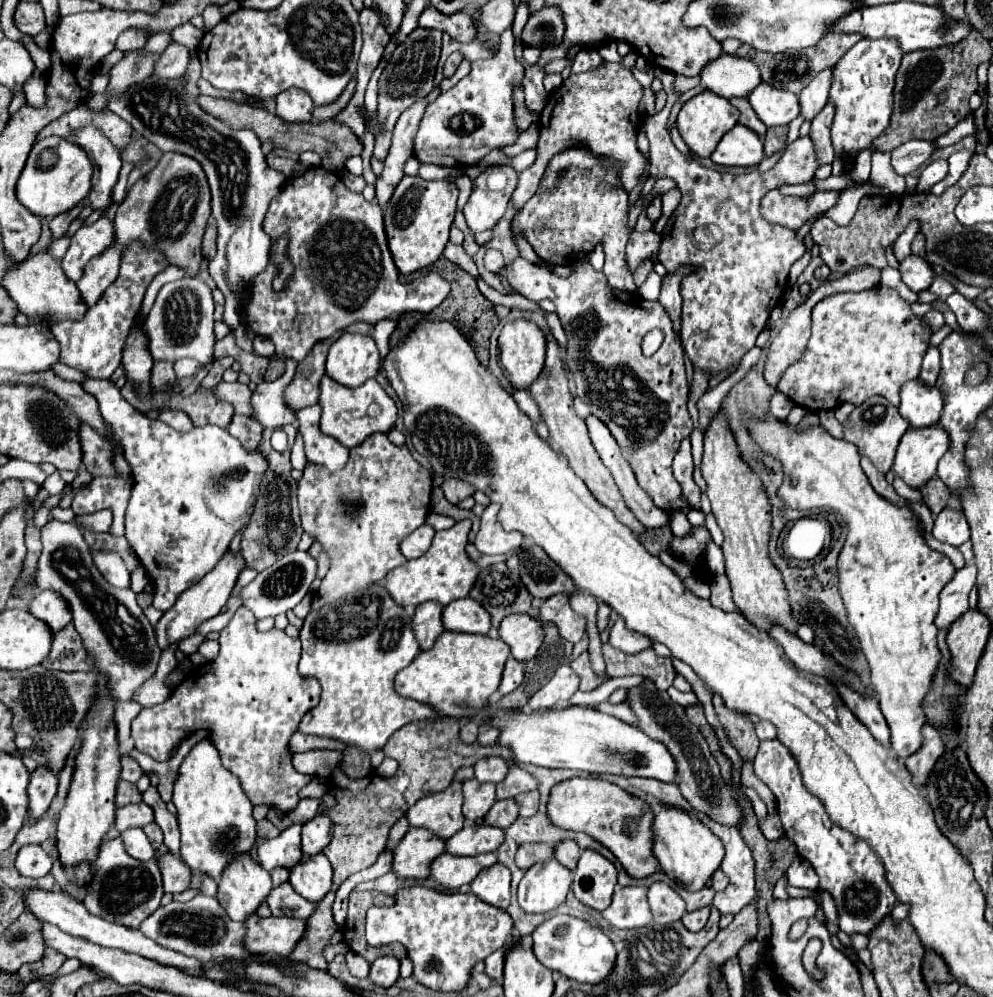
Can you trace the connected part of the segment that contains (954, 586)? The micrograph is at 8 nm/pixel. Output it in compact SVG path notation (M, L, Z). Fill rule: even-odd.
M966 562L962 570L956 570L954 578L944 586L940 594L940 610L936 614L936 628L946 630L950 624L968 610L968 594L976 582L974 562Z

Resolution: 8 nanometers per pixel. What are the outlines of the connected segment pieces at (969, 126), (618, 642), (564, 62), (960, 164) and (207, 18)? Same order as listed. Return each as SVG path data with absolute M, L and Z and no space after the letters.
M968 114L968 118L960 120L946 136L940 136L940 138L936 140L936 144L938 144L940 148L952 146L952 144L960 142L960 140L966 138L966 136L974 136L974 132L976 132L976 120L974 120L974 114Z
M618 618L610 630L610 644L616 646L618 650L624 650L626 654L636 654L636 652L642 652L644 648L648 648L652 642L646 636L642 636L640 632L628 630L624 620Z
M562 58L562 60L552 60L546 68L544 68L544 72L546 74L560 74L566 66L572 66L572 62L574 62L574 58Z
M961 150L952 154L948 158L949 170L947 176L932 186L938 187L938 196L960 179L960 176L962 176L962 174L965 172L968 162L972 156L973 153L969 152L968 150Z
M208 6L202 16L204 16L204 26L206 26L206 30L214 28L214 26L222 20L222 16L220 16L220 12L218 12L218 6Z

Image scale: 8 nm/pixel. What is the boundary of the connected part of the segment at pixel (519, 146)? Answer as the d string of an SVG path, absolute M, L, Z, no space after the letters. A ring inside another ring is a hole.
M532 124L526 132L522 132L522 136L518 138L516 144L503 146L501 150L504 150L506 154L510 154L510 156L516 156L516 154L520 154L520 152L524 152L524 150L528 150L528 148L534 148L534 146L538 144L538 138L540 138L538 134L540 134L538 124Z

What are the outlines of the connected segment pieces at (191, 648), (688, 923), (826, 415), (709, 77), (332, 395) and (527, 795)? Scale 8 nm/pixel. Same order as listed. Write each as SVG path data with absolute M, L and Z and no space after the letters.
M192 634L192 636L188 636L186 640L182 640L178 644L178 650L182 650L186 656L192 656L198 650L198 646L202 644L202 640L204 640L202 634Z
M700 908L700 910L694 910L694 912L686 912L682 916L682 924L692 930L692 932L698 932L706 926L708 922L708 914L710 914L710 908Z
M820 410L818 412L818 416L820 416L820 424L834 436L834 438L842 438L842 426L840 426L840 422L834 418L834 410Z
M720 54L700 72L700 86L722 98L748 96L760 84L760 72L750 58Z
M324 376L320 380L318 404L322 406L322 420L320 420L322 432L328 436L334 436L346 448L358 446L366 436L374 432L388 432L390 428L394 428L394 422L396 422L396 404L374 378L366 380L358 388L346 388L330 380L330 376Z
M536 790L518 794L514 800L520 806L520 816L532 816L532 814L536 814L536 810L538 810L538 792Z

